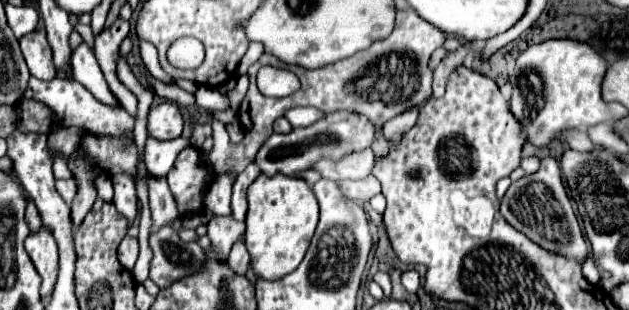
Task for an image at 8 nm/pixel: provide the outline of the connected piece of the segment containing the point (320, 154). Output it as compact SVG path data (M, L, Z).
M334 111L326 113L320 121L310 127L292 129L290 133L272 133L268 141L262 145L262 151L256 155L256 163L266 175L284 173L284 175L298 175L302 171L312 169L320 159L334 159L340 161L350 153L360 153L374 143L376 127L358 113L350 111Z

